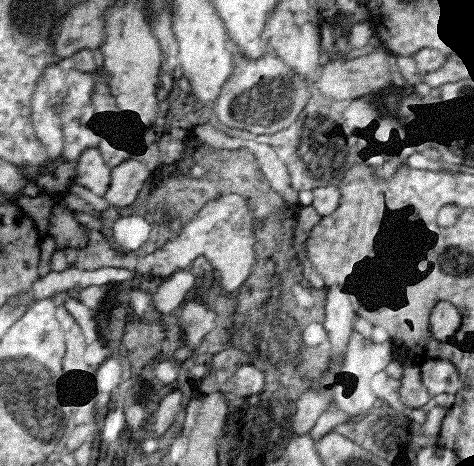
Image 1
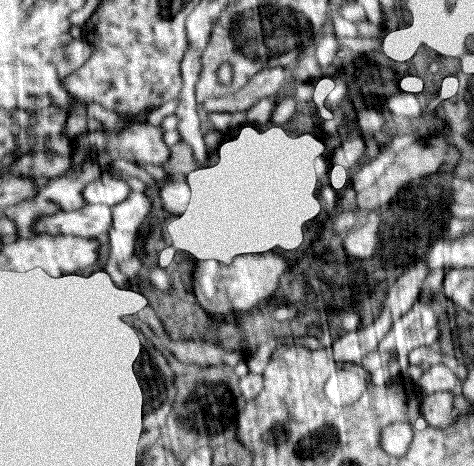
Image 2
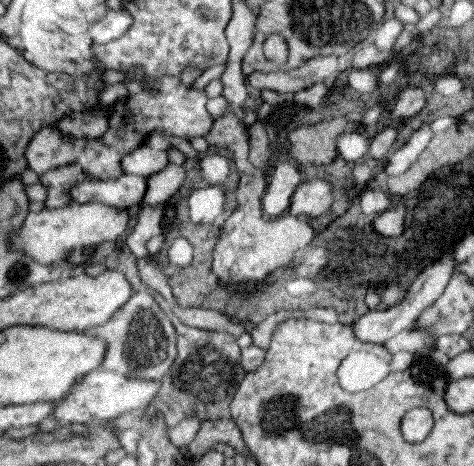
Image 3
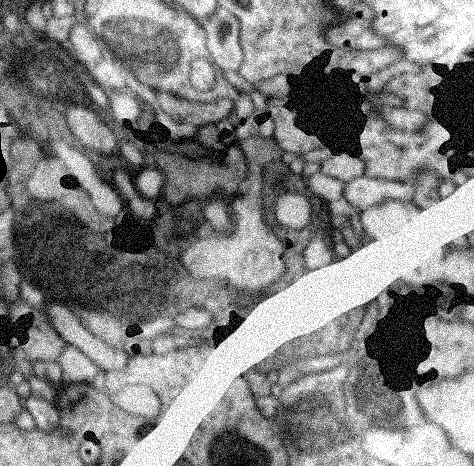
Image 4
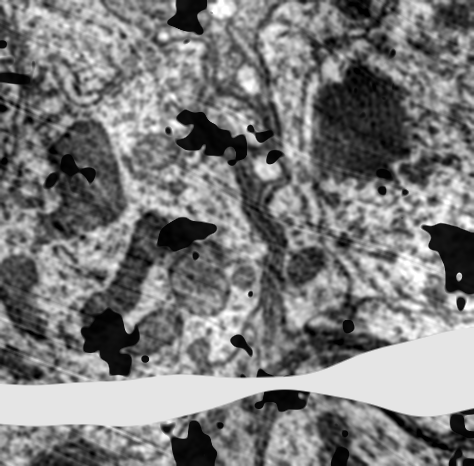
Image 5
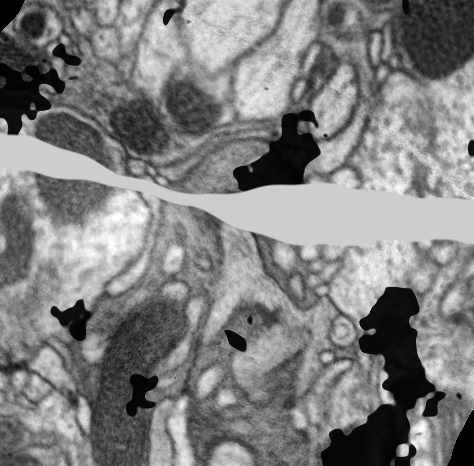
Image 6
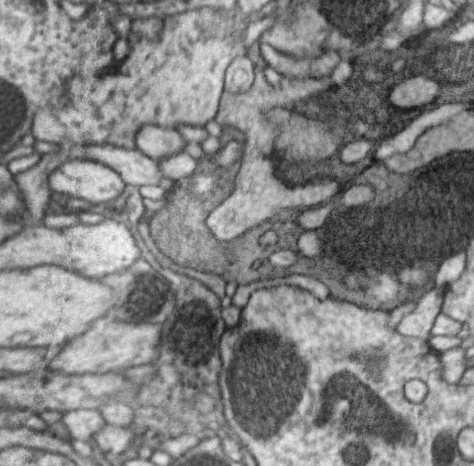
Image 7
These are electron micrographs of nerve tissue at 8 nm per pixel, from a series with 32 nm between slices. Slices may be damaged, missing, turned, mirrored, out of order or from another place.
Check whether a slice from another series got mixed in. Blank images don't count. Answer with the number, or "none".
5

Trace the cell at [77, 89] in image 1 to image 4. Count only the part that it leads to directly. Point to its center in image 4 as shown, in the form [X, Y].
[425, 190]

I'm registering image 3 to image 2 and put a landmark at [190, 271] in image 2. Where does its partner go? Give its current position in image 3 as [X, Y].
[212, 244]

